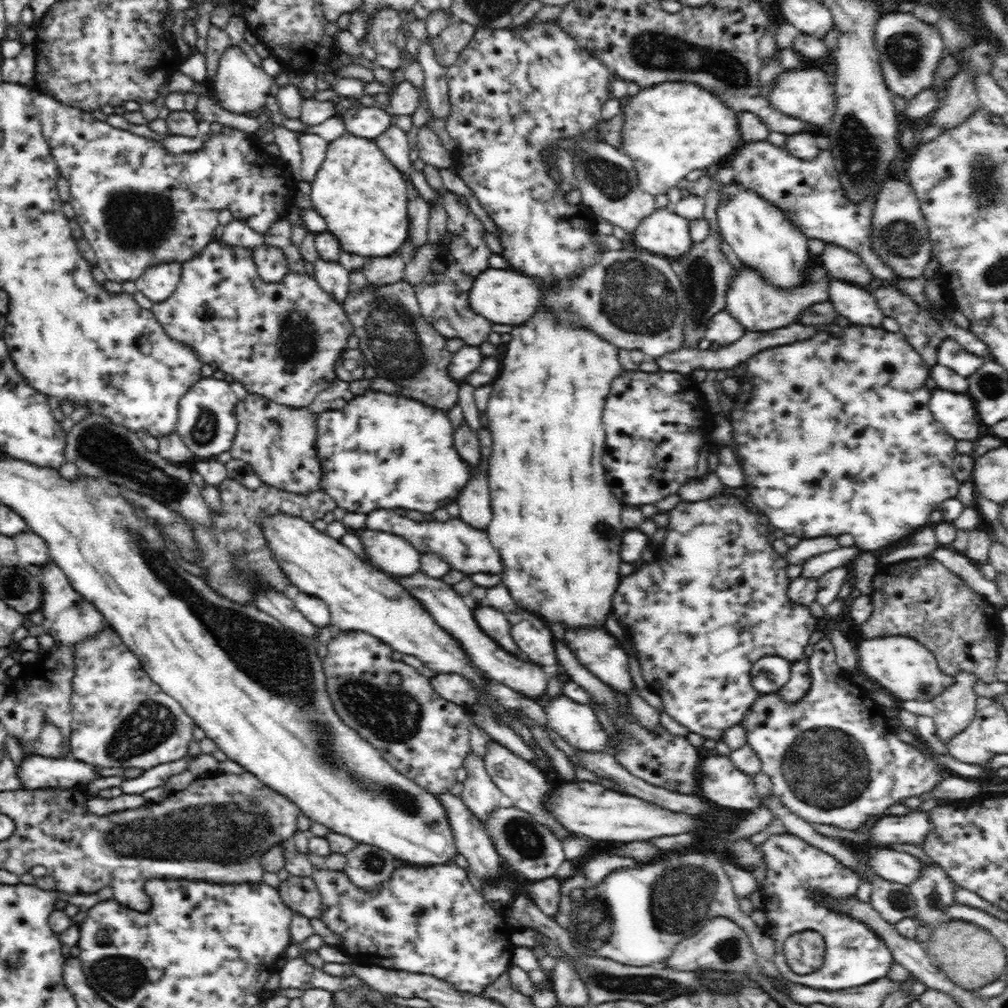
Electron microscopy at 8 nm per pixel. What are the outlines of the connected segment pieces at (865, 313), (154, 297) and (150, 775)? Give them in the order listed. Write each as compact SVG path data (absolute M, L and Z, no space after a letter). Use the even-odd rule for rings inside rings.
M832 279L829 301L838 315L848 317L851 325L882 327L885 314L868 289L854 283Z
M176 262L150 268L135 280L137 290L152 302L158 303L172 296L182 274L182 266Z
M189 758L157 764L146 769L141 775L132 779L124 779L121 783L122 792L144 794L147 790L163 787L170 776L188 770Z

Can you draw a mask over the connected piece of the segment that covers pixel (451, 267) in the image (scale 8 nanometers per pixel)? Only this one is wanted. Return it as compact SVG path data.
M447 191L442 194L444 209L448 215L446 220L446 235L436 245L437 258L432 270L420 284L413 286L413 291L419 304L420 314L426 322L446 338L462 338L468 346L480 346L488 340L490 322L482 320L469 306L467 294L473 280L486 272L488 260L492 252L484 242L486 233L481 222L470 211L468 204L463 204L458 195Z

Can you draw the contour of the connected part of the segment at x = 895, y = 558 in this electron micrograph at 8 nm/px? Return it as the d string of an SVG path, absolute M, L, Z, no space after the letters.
M934 524L924 525L920 530L912 534L912 538L906 546L896 546L895 550L881 557L880 563L887 565L915 558L927 557L942 545L936 539Z

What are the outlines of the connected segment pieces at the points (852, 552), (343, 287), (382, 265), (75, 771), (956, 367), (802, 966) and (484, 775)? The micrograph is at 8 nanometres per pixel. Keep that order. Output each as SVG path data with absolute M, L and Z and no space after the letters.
M838 547L830 552L823 552L811 556L801 563L801 576L819 579L829 570L844 567L860 554L858 547Z
M319 258L314 262L314 277L326 293L338 303L343 303L349 289L350 272L339 262L327 262Z
M400 252L390 256L378 256L378 258L365 258L364 270L368 283L382 287L394 284L403 279L407 262Z
M31 755L24 757L16 770L18 779L24 785L23 790L34 790L38 787L84 787L100 777L98 767L71 756L48 758L44 755Z
M953 339L944 340L937 349L937 362L964 378L974 374L986 360L962 349Z
M814 931L794 933L785 940L786 963L795 973L811 973L825 957L823 936Z
M471 752L462 766L467 770L467 778L459 797L480 823L486 823L500 808L510 806L511 802L490 778L482 758Z

